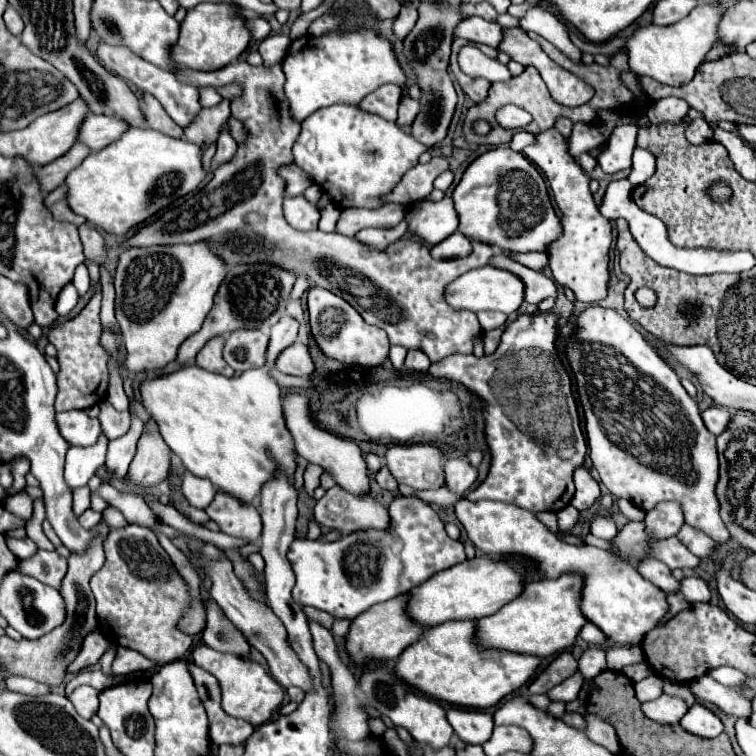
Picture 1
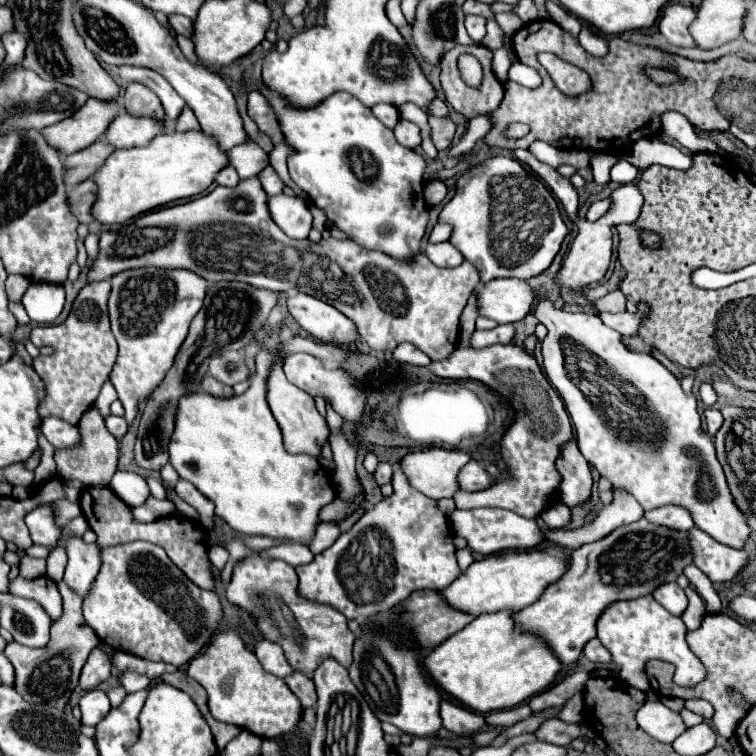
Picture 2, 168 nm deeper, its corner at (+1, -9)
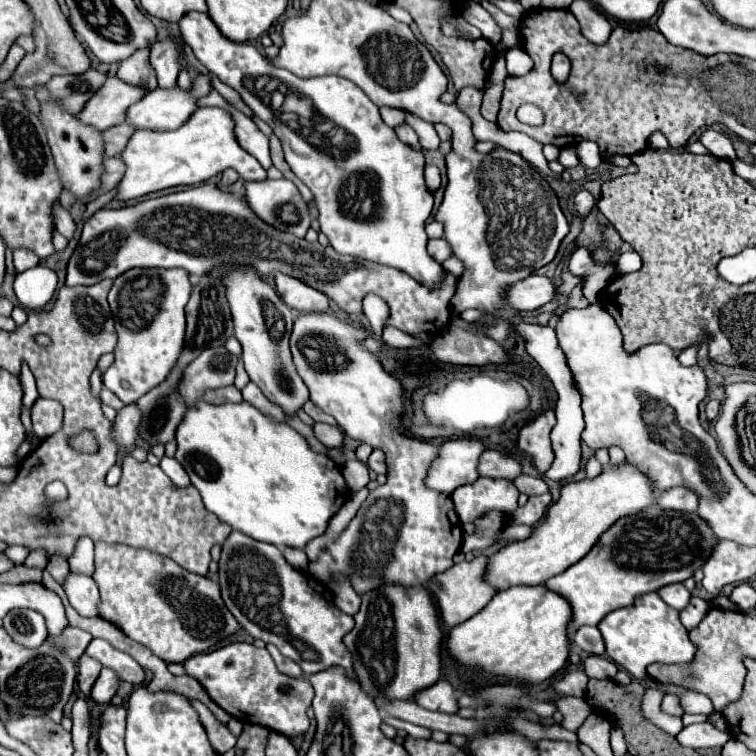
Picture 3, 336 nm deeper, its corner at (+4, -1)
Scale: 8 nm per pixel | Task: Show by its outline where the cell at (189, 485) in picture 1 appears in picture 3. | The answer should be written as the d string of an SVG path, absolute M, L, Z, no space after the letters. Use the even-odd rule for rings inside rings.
M163 456L161 458L161 470L177 484L177 486L189 486L191 482L189 482L189 476L187 476L187 472L185 472L185 468L175 460L175 458L167 458L167 456Z

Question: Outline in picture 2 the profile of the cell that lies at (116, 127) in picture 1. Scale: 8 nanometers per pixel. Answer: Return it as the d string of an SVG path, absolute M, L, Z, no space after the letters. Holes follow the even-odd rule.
M120 112L108 126L108 132L104 132L104 140L122 150L132 146L146 146L156 134L162 132L162 126L156 124L152 118L136 118L126 112Z

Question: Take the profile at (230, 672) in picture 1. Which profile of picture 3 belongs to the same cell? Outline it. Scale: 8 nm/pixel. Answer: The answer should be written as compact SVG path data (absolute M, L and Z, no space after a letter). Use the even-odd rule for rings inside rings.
M235 642L213 652L195 654L183 666L189 676L203 684L211 700L239 722L251 720L251 724L261 724L287 738L303 736L307 732L307 708L313 700L313 686L305 676L289 678L287 674L281 674L265 648Z

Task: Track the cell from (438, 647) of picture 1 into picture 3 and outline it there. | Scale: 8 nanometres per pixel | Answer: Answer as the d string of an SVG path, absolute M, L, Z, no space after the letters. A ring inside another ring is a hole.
M543 584L537 586L513 586L507 590L501 590L495 594L495 598L473 618L467 622L455 626L449 634L449 652L455 660L459 660L463 666L479 670L481 676L491 678L503 678L503 680L515 680L525 684L539 684L547 678L551 678L557 670L561 670L569 656L569 634L567 626L573 618L573 612L569 608L569 602L549 590Z

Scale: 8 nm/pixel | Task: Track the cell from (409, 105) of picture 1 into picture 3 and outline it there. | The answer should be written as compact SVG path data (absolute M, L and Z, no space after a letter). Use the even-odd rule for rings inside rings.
M403 124L403 126L395 128L395 132L397 132L397 136L399 136L401 142L405 142L407 146L411 146L413 150L421 150L421 144L417 140L417 134L413 132L413 128L409 124Z

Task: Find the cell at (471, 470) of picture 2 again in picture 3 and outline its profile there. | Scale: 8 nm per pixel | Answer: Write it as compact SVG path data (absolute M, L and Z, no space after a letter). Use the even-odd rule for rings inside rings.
M486 449L479 460L479 474L489 478L515 480L521 474L521 464L514 456L499 450Z

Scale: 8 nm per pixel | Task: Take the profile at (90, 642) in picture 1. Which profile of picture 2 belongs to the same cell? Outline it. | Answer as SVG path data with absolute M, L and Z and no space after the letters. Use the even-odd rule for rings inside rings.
M96 646L92 650L92 654L88 656L84 668L82 668L82 674L80 674L80 688L84 690L92 690L94 686L98 686L100 682L104 682L108 676L110 676L110 656L100 648Z

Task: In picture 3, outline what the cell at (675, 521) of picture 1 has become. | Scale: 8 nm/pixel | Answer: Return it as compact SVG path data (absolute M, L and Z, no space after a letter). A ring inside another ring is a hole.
M671 488L659 494L657 504L665 510L681 510L681 512L695 512L697 510L697 494L687 488Z

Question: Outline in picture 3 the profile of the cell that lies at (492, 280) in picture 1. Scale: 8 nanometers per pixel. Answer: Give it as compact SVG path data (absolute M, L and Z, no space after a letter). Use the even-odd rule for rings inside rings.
M533 274L531 278L525 278L509 288L509 306L517 308L521 312L537 310L545 304L549 304L557 294L555 284L549 278Z

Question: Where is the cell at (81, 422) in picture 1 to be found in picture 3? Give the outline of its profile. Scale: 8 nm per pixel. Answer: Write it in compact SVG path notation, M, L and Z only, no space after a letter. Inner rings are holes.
M47 398L35 400L31 408L31 422L33 422L33 432L41 440L55 434L61 428L61 420L63 420L63 406L59 402Z

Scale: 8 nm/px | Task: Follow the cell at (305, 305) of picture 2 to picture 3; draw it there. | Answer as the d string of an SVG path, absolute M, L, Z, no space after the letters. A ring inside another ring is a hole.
M275 274L275 288L277 294L283 298L283 302L299 312L323 312L329 308L329 298L321 294L319 290L313 290L311 286L305 286L305 282L281 274Z

